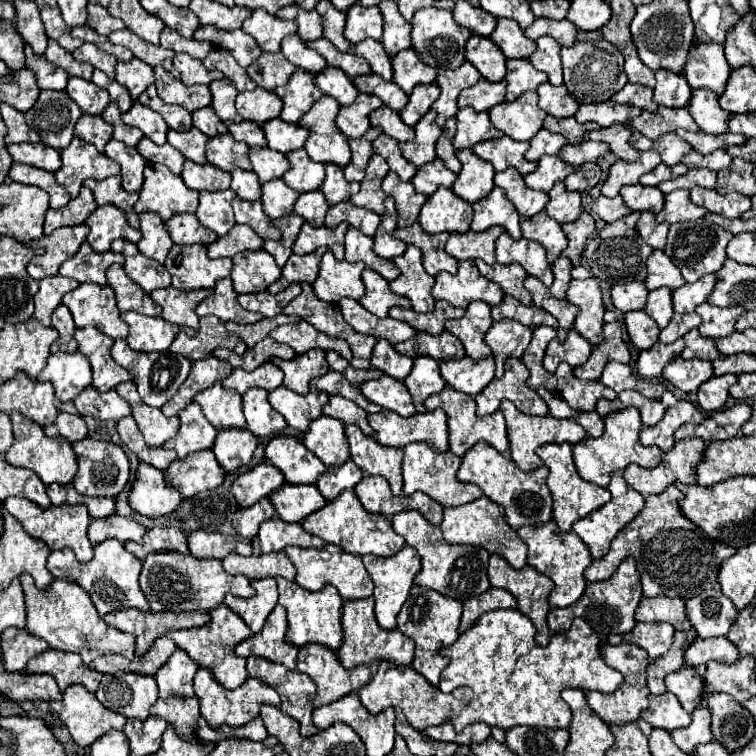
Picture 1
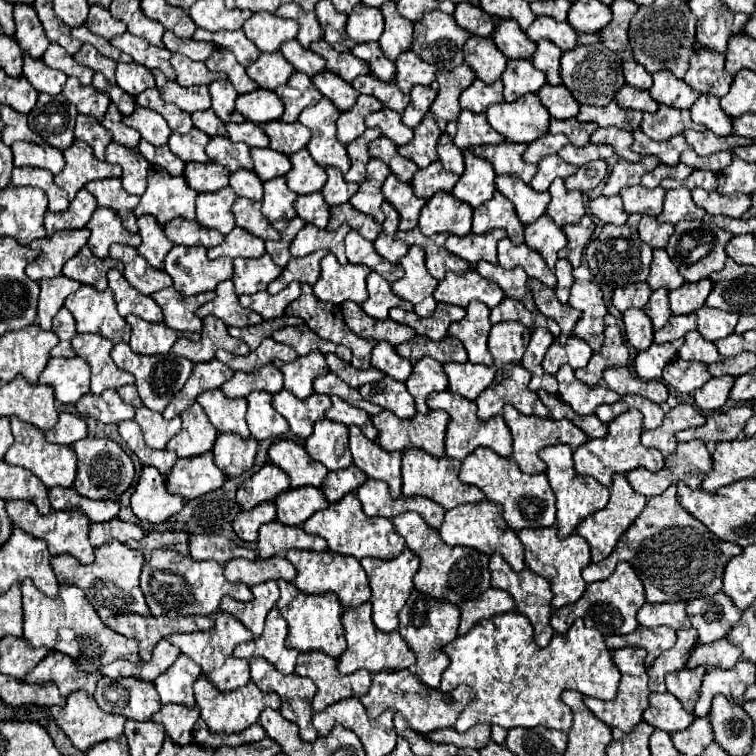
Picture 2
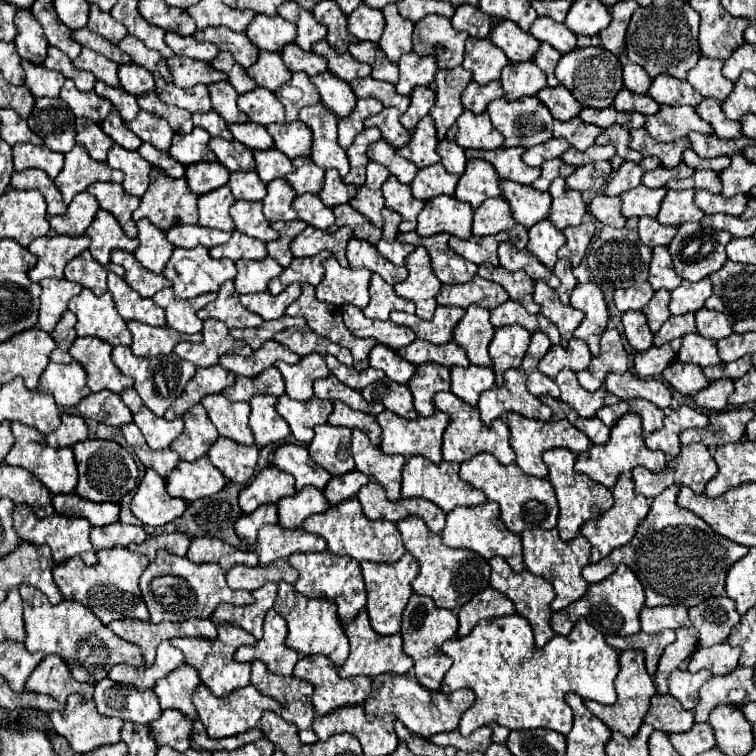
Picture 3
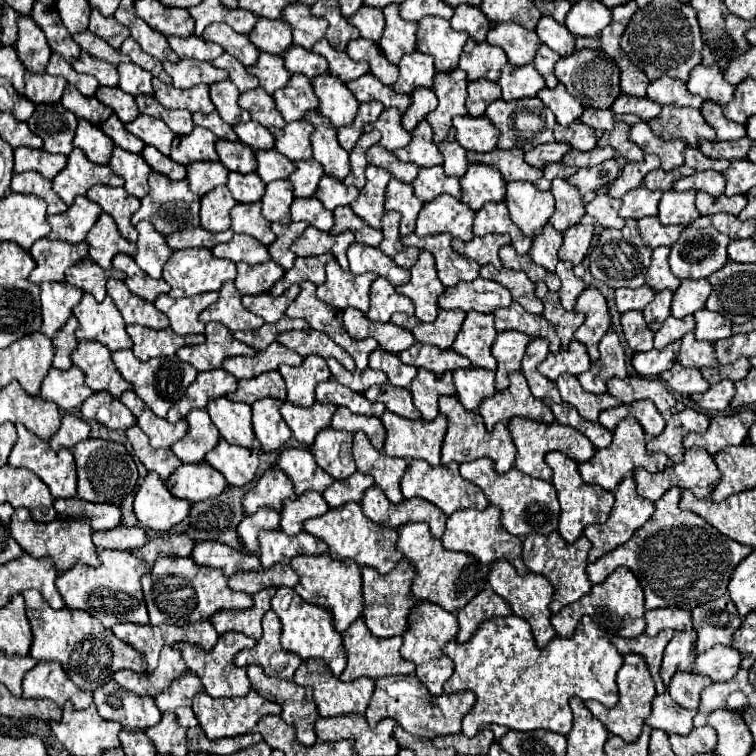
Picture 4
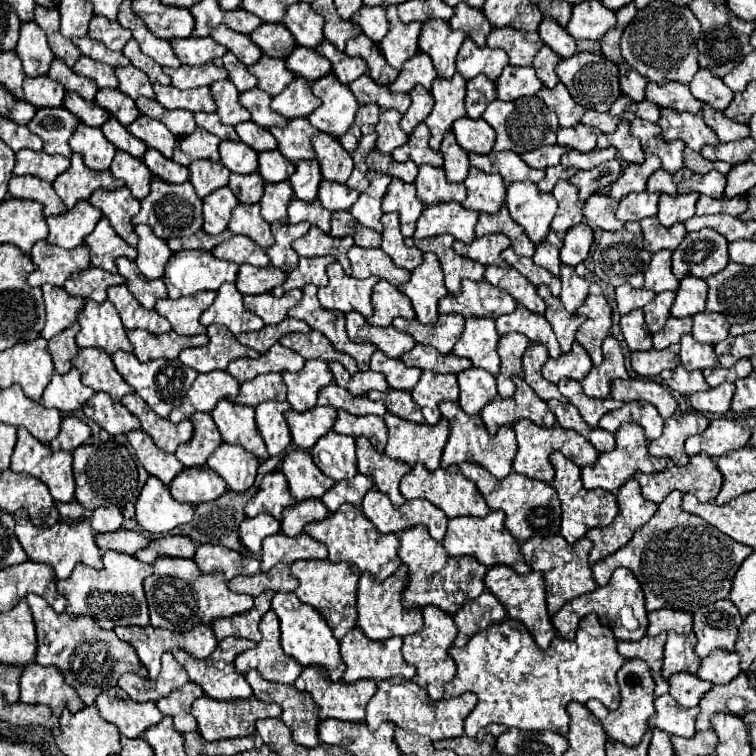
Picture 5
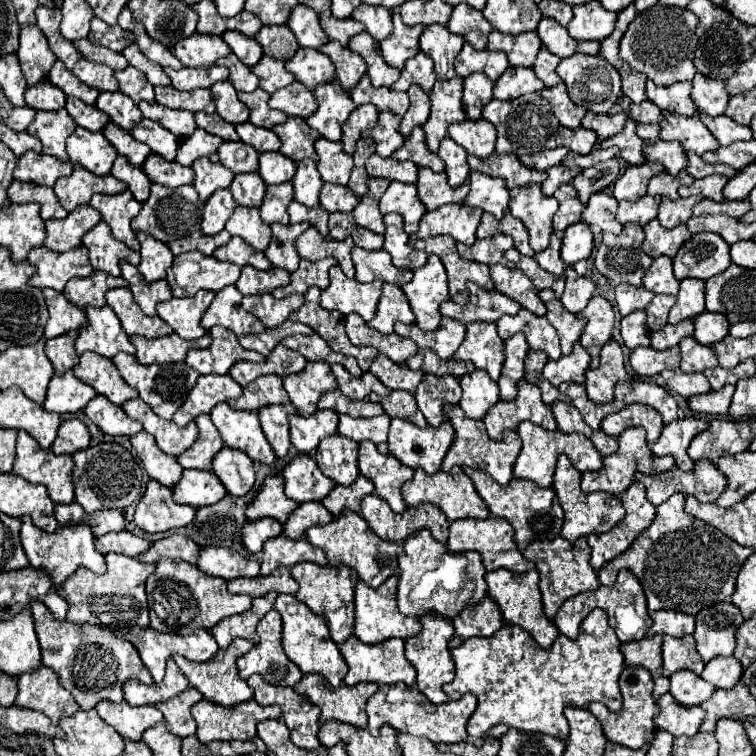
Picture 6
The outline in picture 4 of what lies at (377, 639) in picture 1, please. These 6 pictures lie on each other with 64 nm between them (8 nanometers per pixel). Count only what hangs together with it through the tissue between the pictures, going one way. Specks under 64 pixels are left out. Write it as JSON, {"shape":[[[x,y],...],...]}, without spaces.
{"shape":[[[356,620],[346,632],[344,632],[344,646],[348,652],[348,664],[344,668],[344,672],[340,674],[342,682],[352,682],[356,678],[382,678],[382,676],[394,676],[394,674],[412,674],[414,672],[414,664],[404,660],[400,656],[400,646],[402,646],[402,638],[394,636],[388,640],[376,640],[376,636],[372,636],[372,632],[368,632],[368,628],[364,628],[364,620]]]}

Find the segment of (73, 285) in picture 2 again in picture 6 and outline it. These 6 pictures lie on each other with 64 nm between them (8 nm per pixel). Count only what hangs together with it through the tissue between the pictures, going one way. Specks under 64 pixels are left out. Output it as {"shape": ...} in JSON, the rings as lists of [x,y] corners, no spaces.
{"shape":[[[46,288],[44,296],[46,296],[48,312],[50,312],[50,318],[44,330],[46,338],[56,338],[70,330],[80,330],[86,324],[86,312],[74,304],[68,304],[62,292]]]}

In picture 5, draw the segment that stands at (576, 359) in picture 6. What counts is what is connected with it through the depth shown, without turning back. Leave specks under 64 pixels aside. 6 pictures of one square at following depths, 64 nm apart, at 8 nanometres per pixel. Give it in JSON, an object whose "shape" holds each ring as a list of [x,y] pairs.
{"shape":[[[574,342],[568,354],[560,354],[558,358],[546,360],[546,364],[542,366],[542,376],[554,384],[562,378],[582,380],[590,372],[590,368],[592,368],[592,360],[588,352],[578,342]]]}

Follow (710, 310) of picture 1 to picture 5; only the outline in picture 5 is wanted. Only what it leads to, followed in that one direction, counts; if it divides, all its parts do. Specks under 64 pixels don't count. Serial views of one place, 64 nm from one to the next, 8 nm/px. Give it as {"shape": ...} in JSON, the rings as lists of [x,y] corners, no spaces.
{"shape":[[[698,312],[692,316],[694,318],[694,328],[692,328],[692,336],[696,342],[704,342],[704,344],[716,344],[722,342],[724,338],[728,338],[728,330],[730,324],[722,314],[714,314],[714,312]]]}

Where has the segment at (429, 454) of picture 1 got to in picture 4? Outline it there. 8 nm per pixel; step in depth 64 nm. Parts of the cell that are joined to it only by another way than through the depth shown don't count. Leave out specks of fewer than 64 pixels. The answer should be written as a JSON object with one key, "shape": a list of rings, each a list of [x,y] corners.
{"shape":[[[412,460],[408,470],[402,476],[402,496],[404,498],[414,498],[420,496],[428,502],[432,502],[434,506],[438,506],[444,514],[452,514],[460,508],[476,508],[476,510],[484,510],[488,506],[486,496],[482,494],[480,488],[476,488],[472,482],[464,480],[458,472],[458,464],[448,464],[448,466],[436,466],[430,468],[430,464],[424,464],[424,460]]]}

